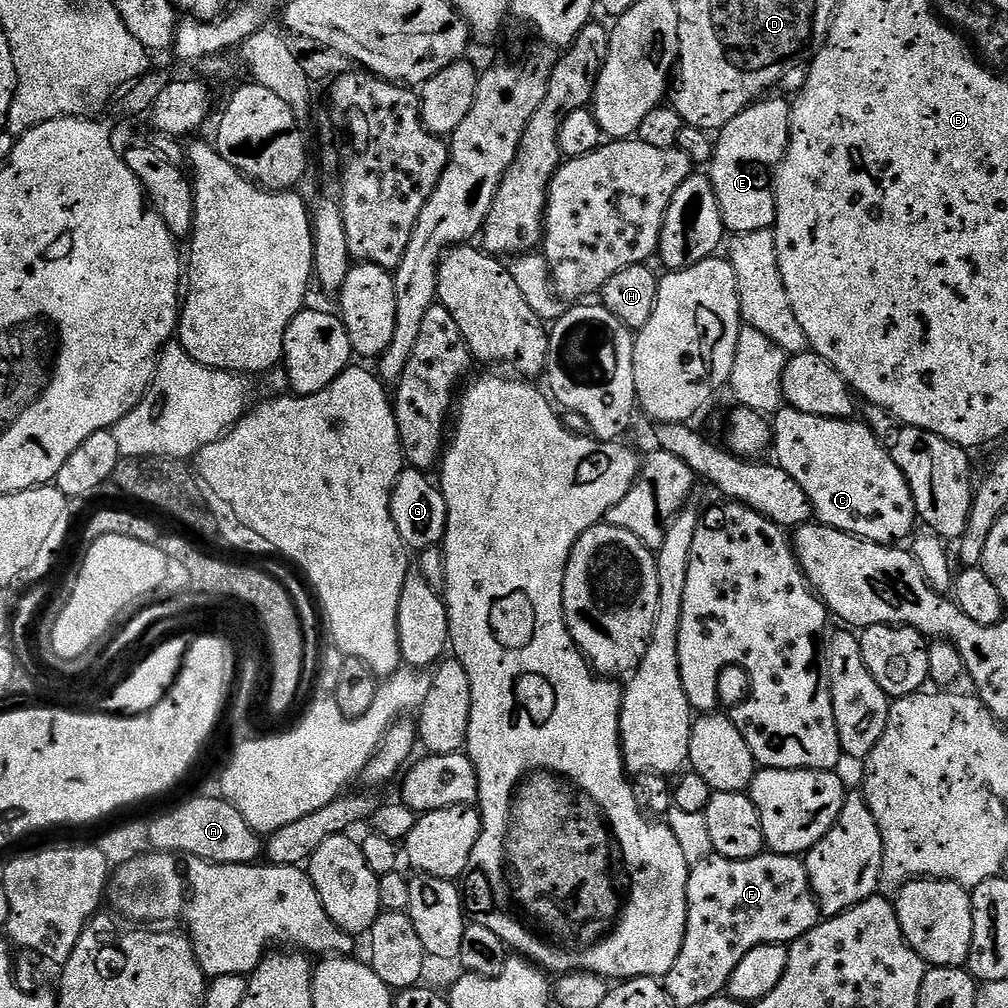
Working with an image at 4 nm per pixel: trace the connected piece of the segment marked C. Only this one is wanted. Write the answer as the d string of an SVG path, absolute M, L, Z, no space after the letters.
M785 407L774 416L774 448L775 444L775 463L786 470L786 474L790 474L790 478L794 478L802 490L806 490L806 498L810 498L815 519L819 523L875 544L896 546L904 542L908 535L907 540L913 535L912 523L915 525L918 517L910 486L902 470L894 466L894 458L890 458L867 424L856 418L826 418L802 414L797 408Z

